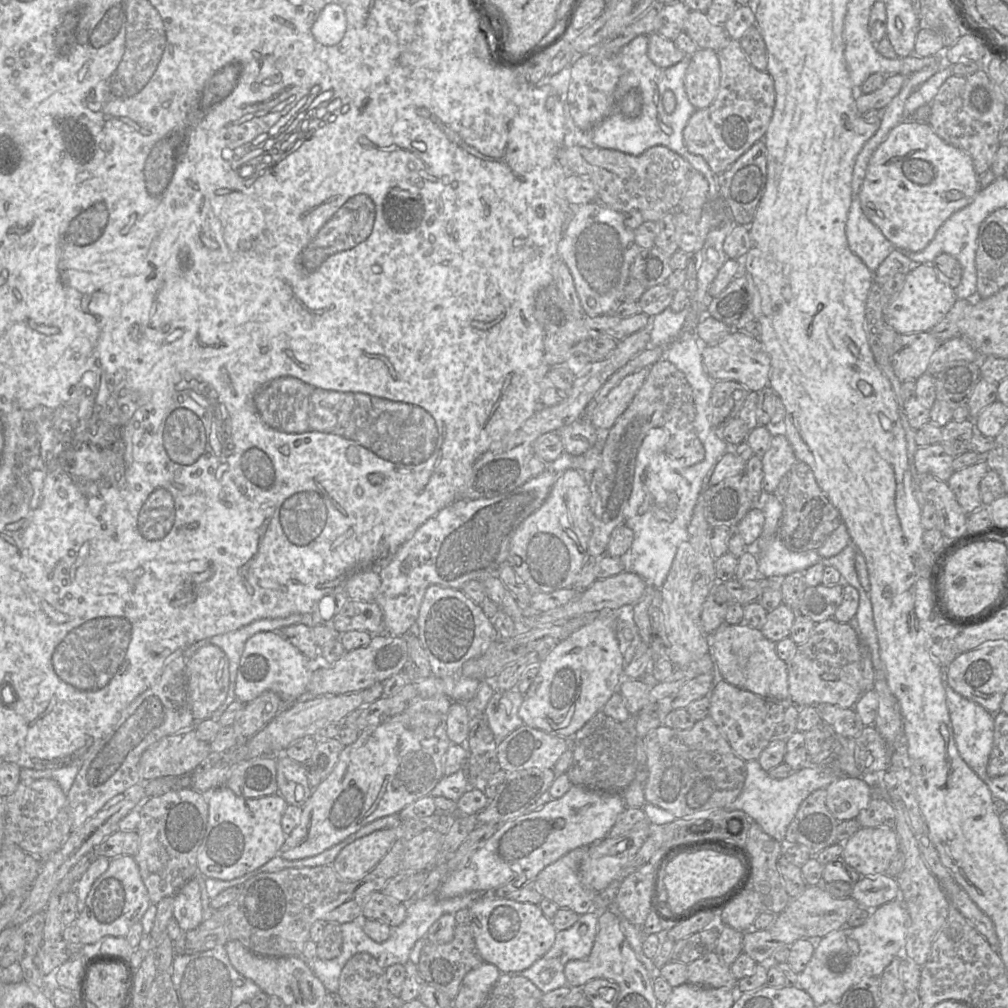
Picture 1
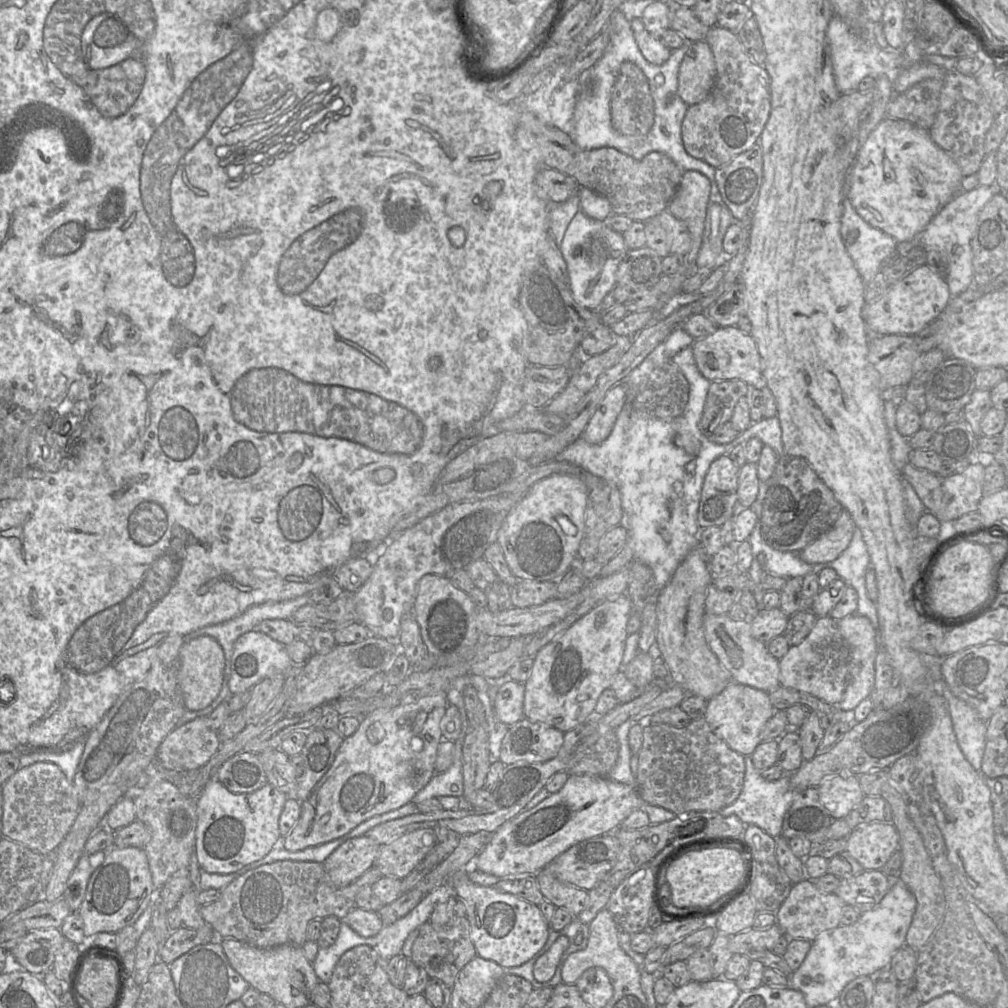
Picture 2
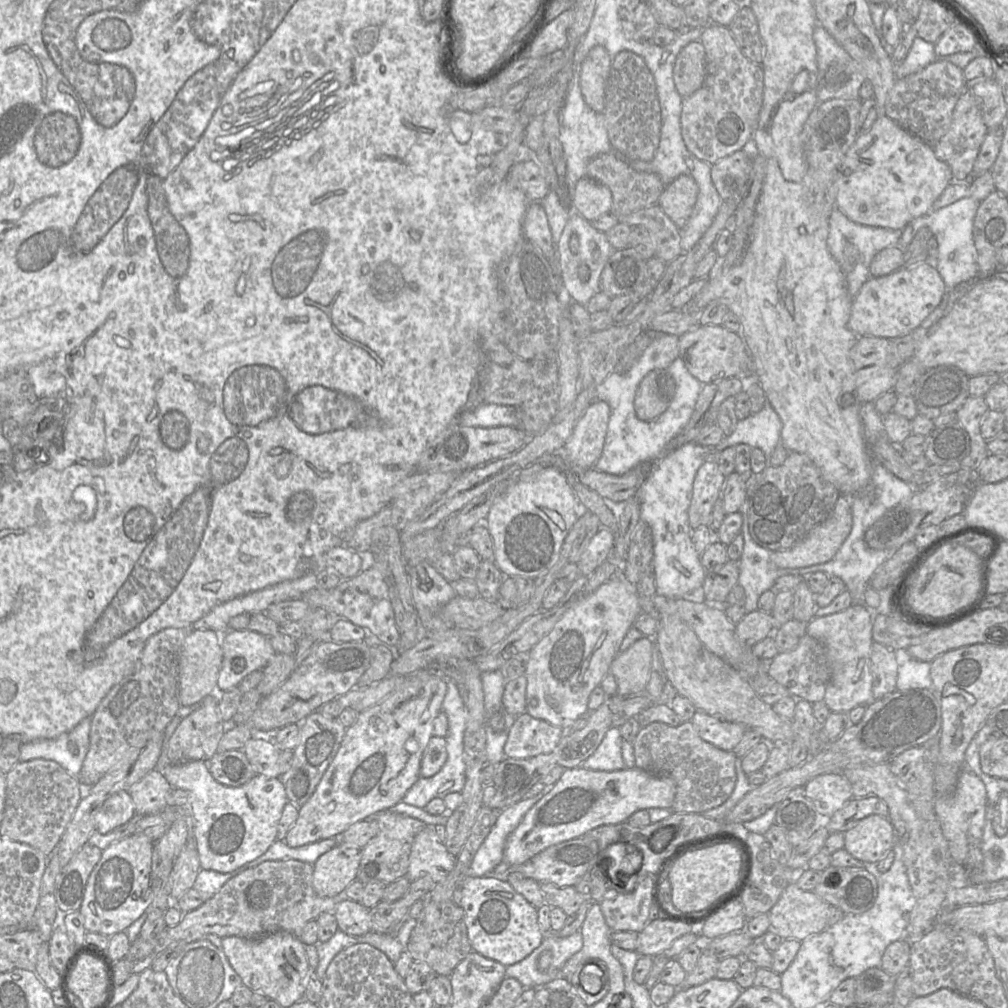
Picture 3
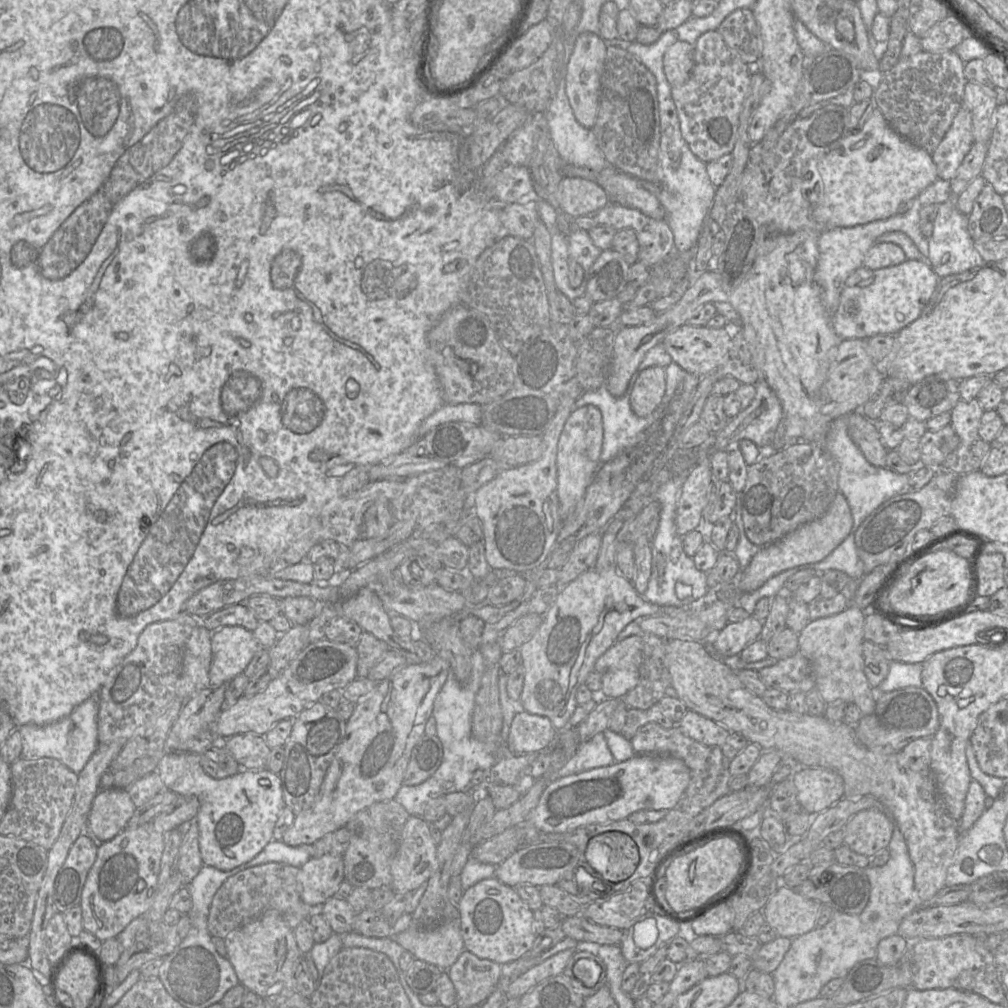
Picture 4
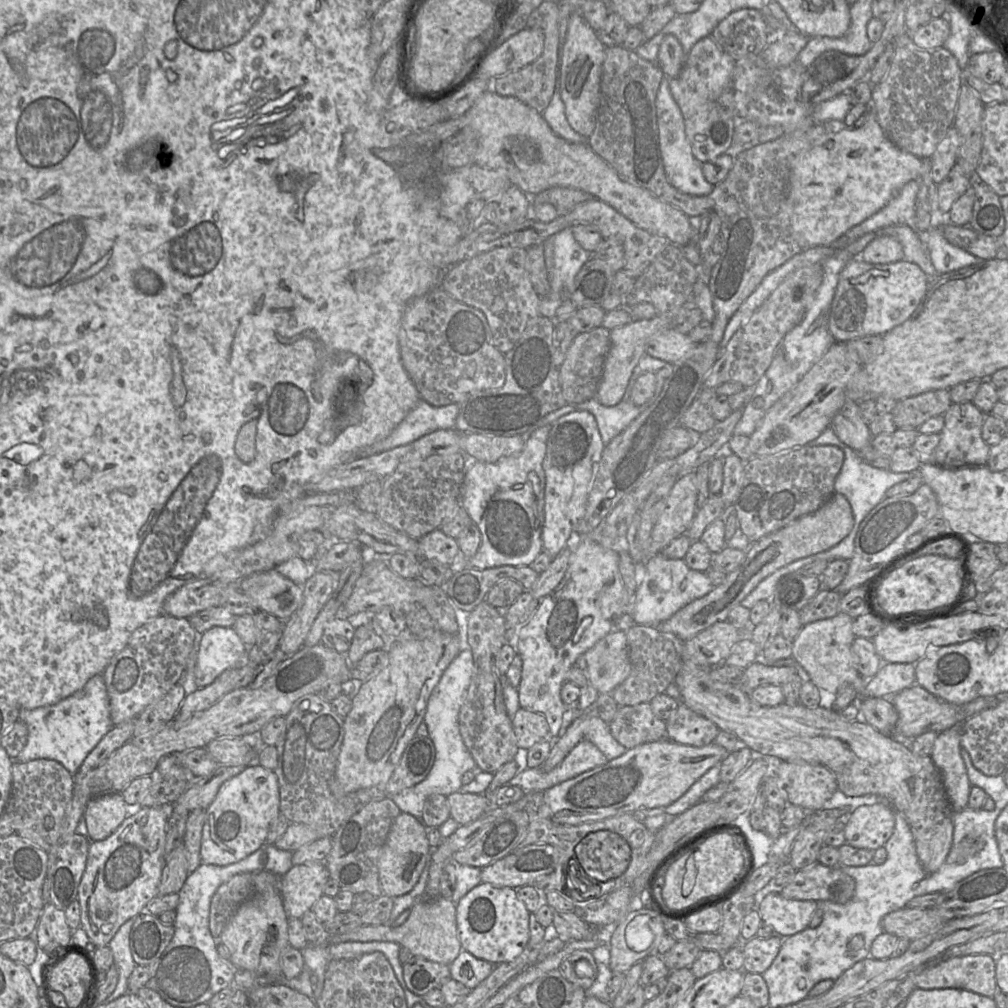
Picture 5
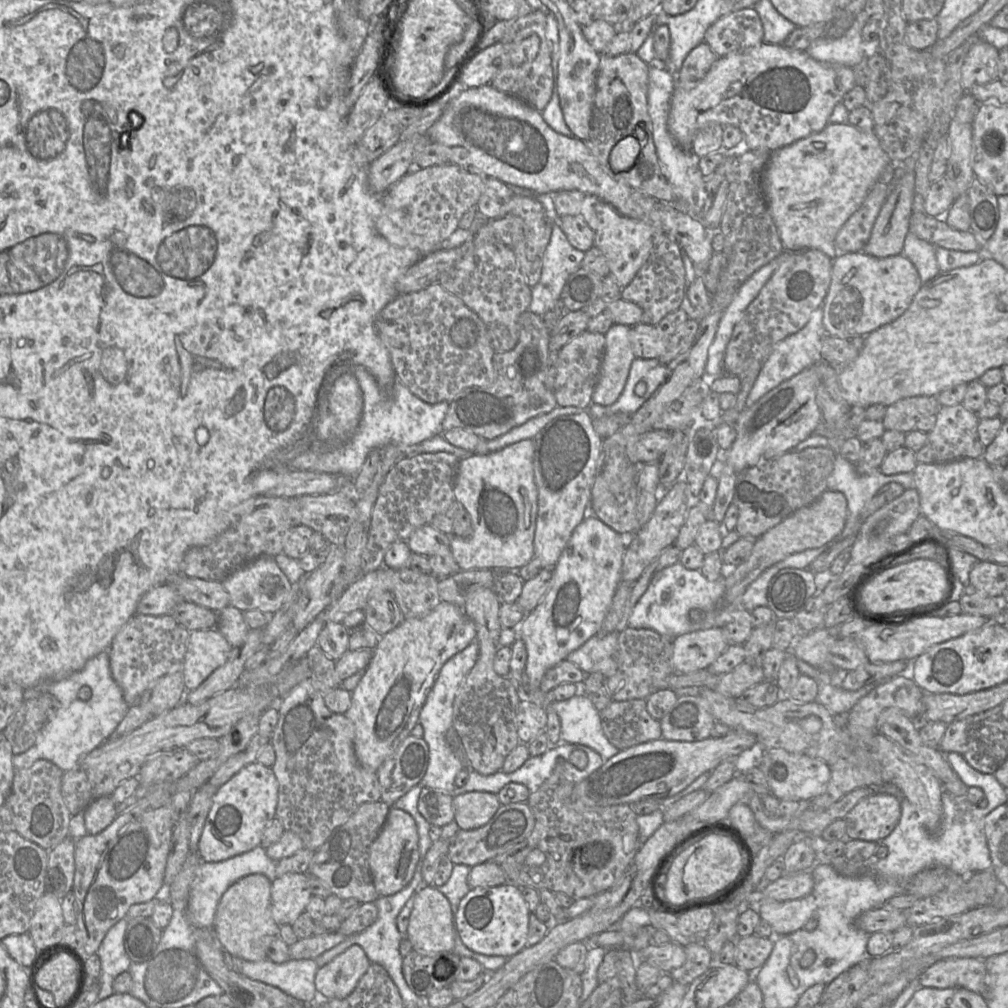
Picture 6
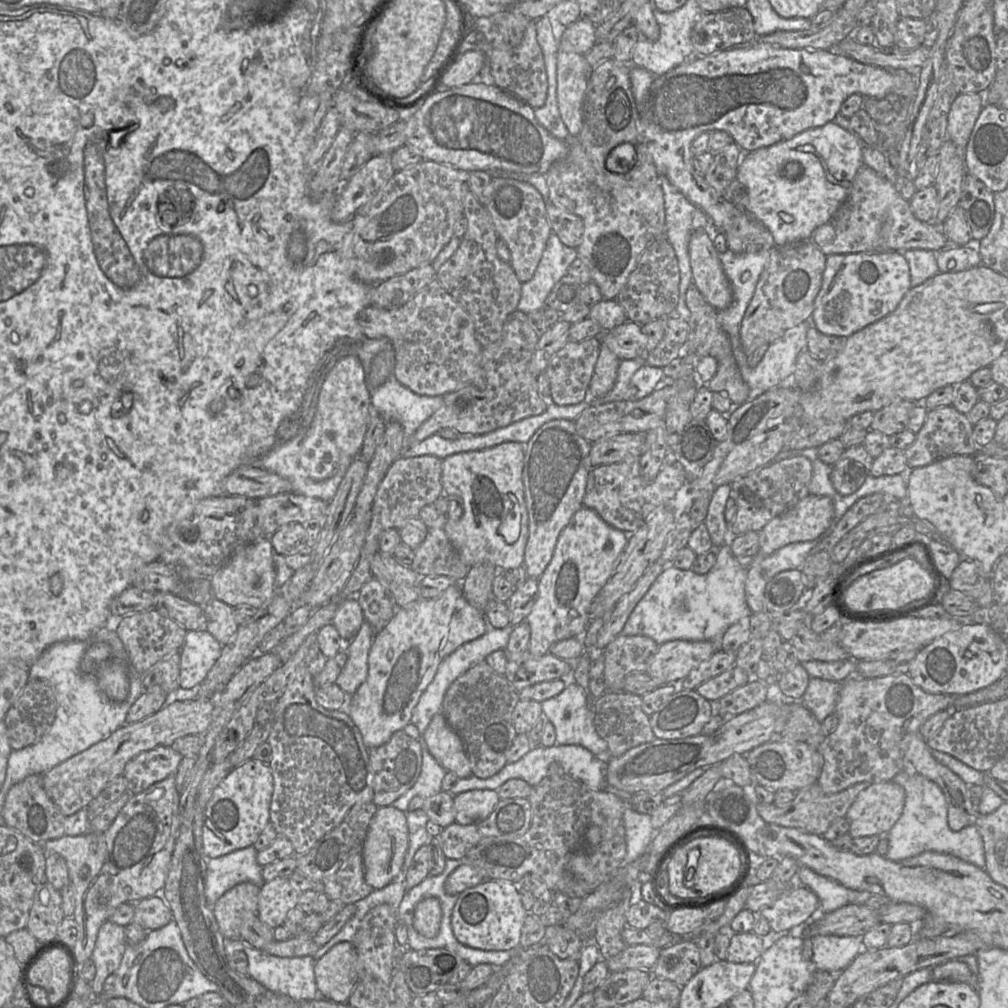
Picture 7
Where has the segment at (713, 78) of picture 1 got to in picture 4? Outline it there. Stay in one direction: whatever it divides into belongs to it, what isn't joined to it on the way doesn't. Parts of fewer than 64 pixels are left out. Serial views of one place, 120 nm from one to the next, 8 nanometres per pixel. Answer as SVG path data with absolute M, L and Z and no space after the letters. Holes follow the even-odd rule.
M676 41L667 49L663 69L671 87L680 87L688 81L694 66L693 55L694 46L684 41Z

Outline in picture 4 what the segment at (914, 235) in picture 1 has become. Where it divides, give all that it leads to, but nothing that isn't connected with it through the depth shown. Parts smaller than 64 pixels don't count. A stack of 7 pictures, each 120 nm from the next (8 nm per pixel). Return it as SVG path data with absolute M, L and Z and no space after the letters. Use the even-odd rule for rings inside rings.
M875 107L863 128L845 137L818 165L823 182L813 216L823 230L851 227L903 213L937 176L931 154L901 137Z

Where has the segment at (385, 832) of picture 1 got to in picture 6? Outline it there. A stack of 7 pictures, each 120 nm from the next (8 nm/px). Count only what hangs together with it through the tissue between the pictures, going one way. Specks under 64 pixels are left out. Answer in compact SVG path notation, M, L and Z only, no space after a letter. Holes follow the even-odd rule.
M308 872L277 877L271 883L273 919L278 925L292 925L305 911L311 896Z

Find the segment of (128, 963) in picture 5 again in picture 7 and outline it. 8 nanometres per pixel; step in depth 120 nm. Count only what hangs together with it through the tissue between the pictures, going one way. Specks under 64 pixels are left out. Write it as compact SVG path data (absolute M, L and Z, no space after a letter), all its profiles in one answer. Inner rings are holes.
M109 920L104 922L98 931L90 958L96 968L95 977L90 983L96 995L103 992L105 979L119 968L125 948L125 928Z

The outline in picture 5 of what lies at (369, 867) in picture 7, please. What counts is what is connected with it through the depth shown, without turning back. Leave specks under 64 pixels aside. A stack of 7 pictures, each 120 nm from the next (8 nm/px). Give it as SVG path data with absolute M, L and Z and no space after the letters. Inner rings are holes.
M401 812L394 820L378 857L379 882L383 895L398 897L412 890L431 854L425 825L413 815Z

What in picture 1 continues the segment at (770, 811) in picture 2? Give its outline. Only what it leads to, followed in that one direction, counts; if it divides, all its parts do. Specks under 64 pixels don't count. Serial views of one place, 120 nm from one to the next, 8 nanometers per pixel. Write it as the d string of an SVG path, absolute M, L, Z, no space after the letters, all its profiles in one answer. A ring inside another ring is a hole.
M833 758L821 765L809 764L784 779L771 778L768 772L762 769L757 760L750 760L746 762L746 779L740 795L724 808L743 811L766 834L780 843L785 843L786 830L801 803L814 791L825 789L842 776L845 775L842 775L836 769L833 764Z

